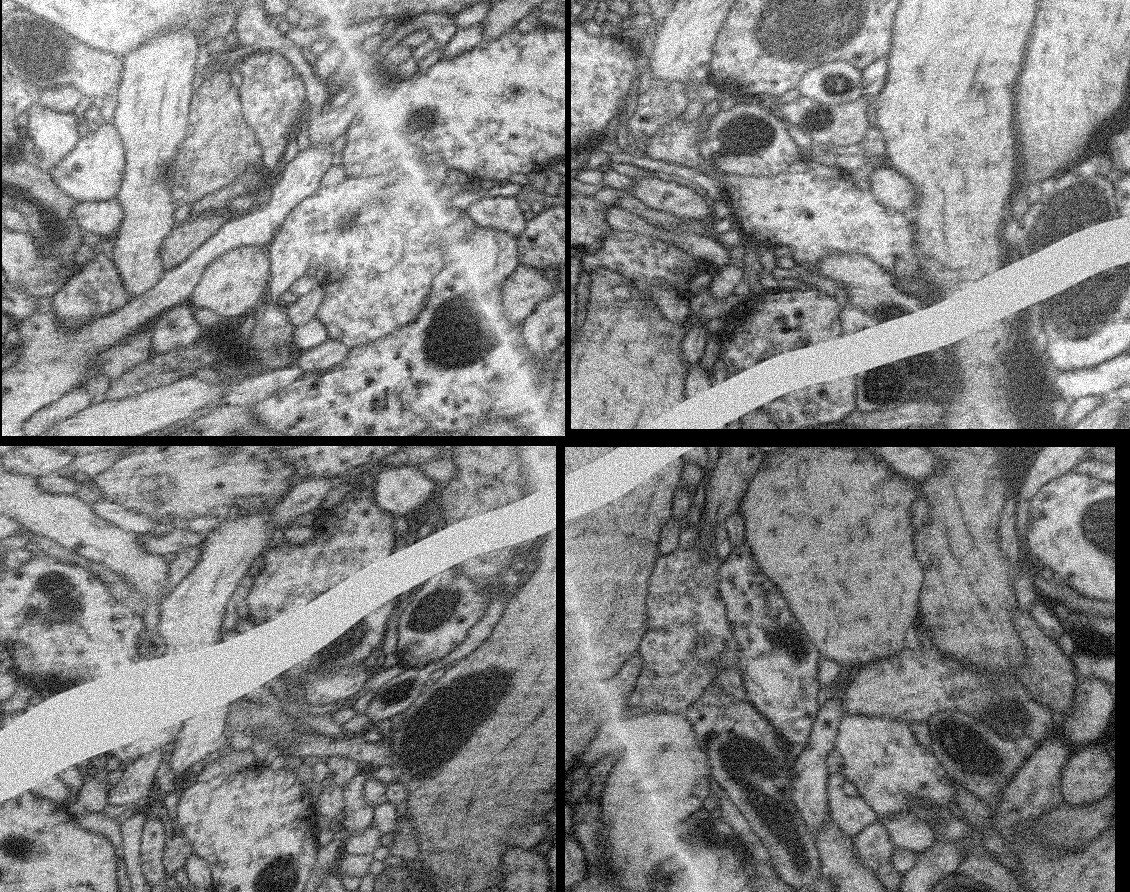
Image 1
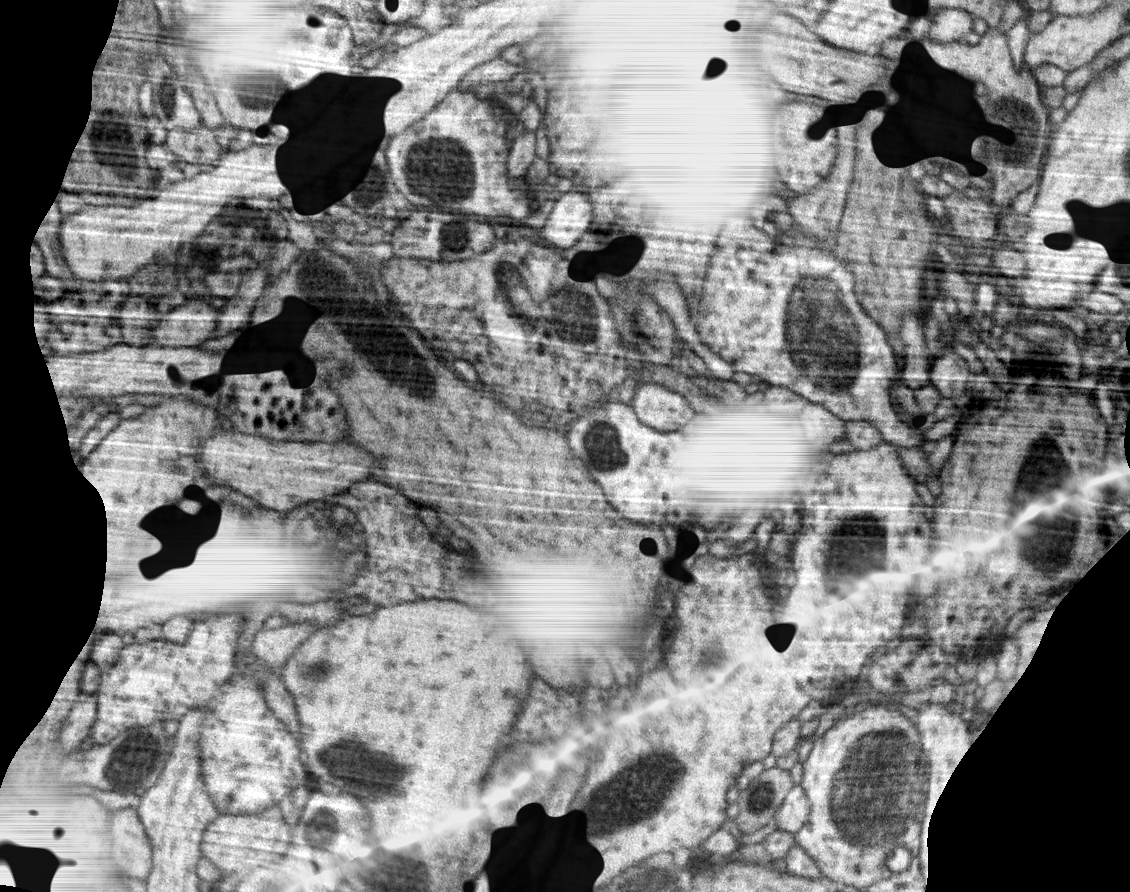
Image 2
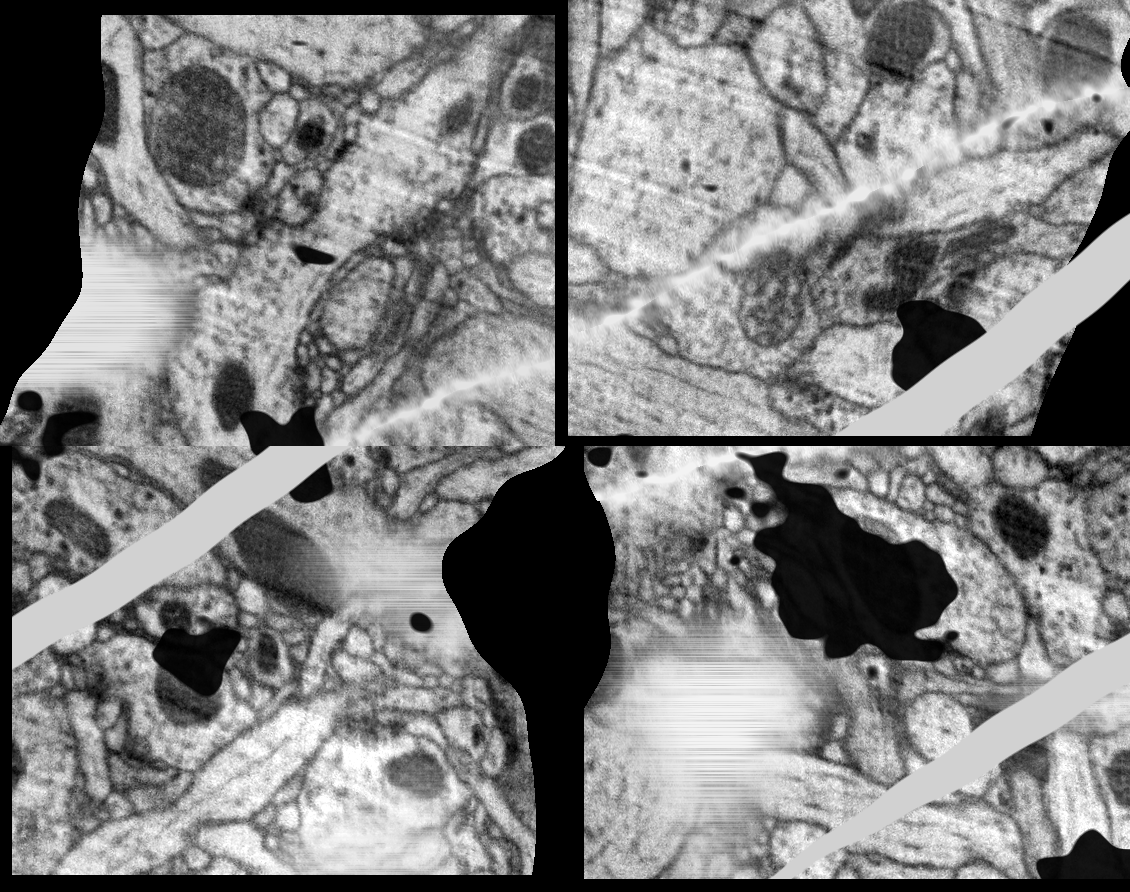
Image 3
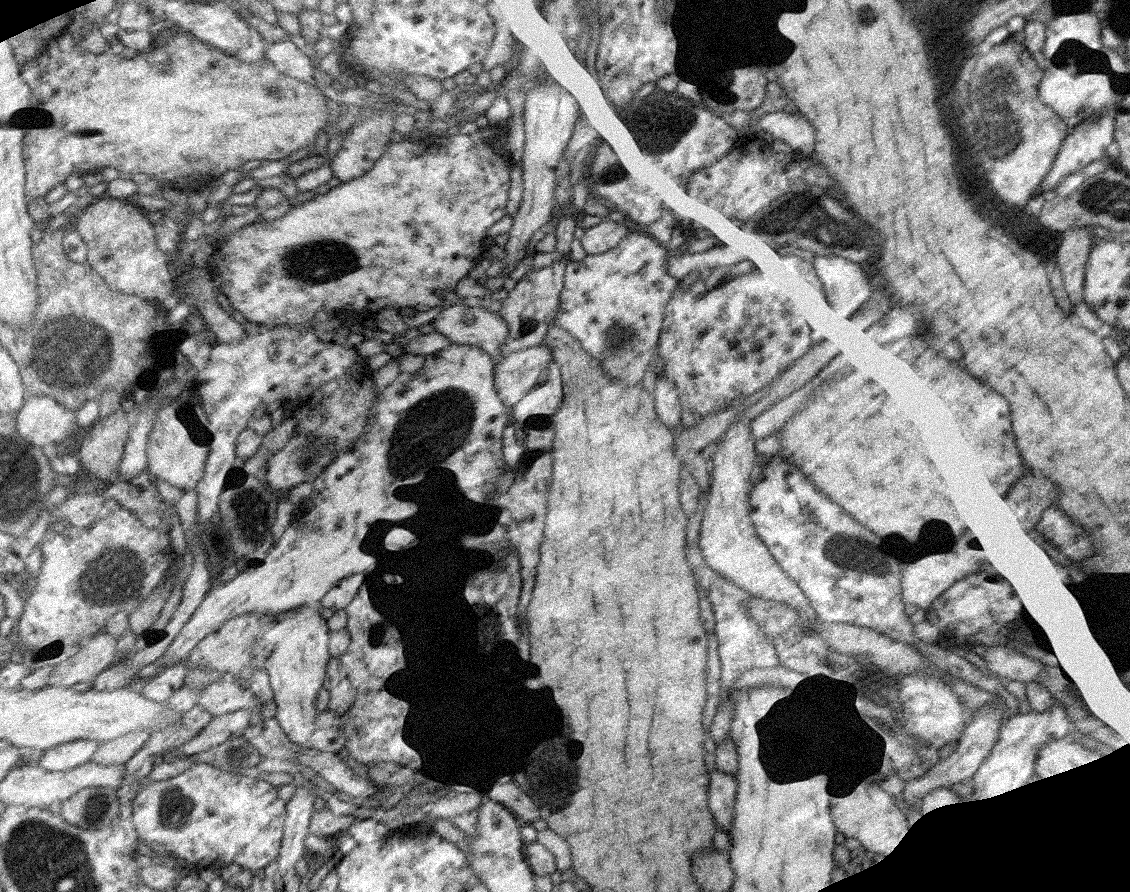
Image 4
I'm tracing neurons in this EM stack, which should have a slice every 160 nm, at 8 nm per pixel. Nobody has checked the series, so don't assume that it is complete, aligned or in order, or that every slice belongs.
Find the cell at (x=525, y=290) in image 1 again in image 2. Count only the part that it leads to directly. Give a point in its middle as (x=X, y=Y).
(x=662, y=409)

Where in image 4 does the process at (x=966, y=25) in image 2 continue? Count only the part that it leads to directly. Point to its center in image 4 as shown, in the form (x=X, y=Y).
(x=45, y=419)

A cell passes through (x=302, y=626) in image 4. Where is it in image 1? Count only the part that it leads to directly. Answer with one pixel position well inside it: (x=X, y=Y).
(x=193, y=617)

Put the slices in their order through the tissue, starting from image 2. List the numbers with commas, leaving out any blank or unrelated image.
2, 3, 1, 4

